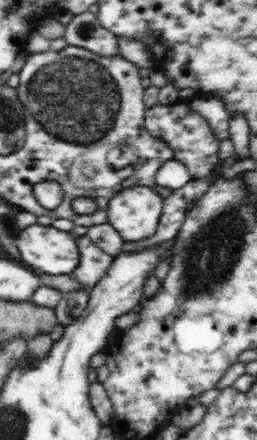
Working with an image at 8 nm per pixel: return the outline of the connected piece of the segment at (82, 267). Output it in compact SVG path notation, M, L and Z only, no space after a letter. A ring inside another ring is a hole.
M72 235L79 250L79 265L75 267L73 276L79 283L92 287L107 273L114 258L93 243L88 235Z

